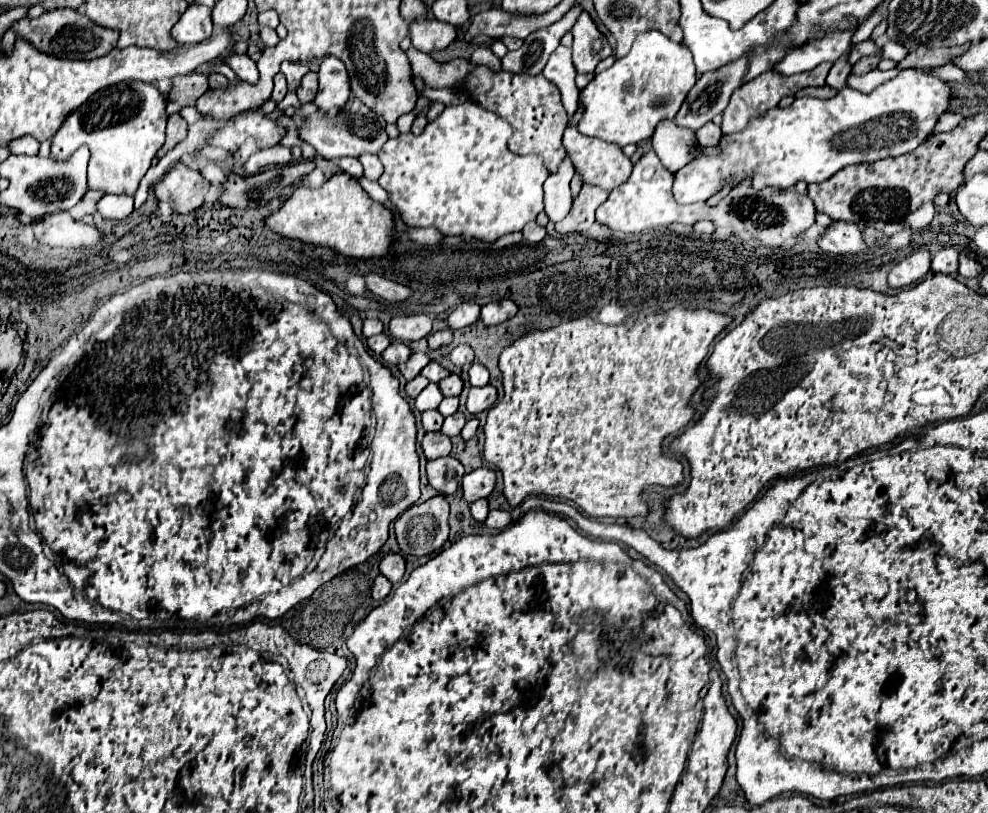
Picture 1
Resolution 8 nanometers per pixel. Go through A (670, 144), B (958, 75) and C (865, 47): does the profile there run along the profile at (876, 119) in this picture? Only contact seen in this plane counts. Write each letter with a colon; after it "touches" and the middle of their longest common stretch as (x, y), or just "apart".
A: touches (687, 163)
B: touches (937, 77)
C: apart

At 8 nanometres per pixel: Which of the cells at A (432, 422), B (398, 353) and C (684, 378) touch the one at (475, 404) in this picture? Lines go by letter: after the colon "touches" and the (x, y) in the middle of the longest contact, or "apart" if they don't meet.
A: apart
B: apart
C: touches (491, 405)

